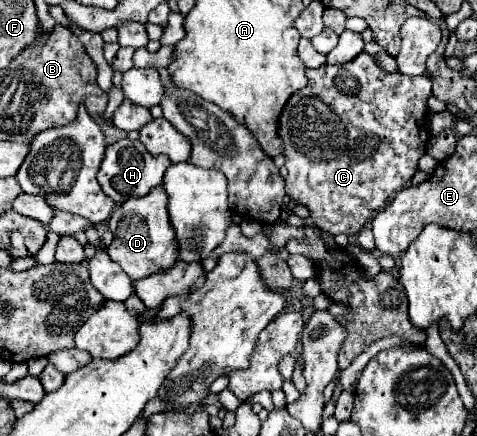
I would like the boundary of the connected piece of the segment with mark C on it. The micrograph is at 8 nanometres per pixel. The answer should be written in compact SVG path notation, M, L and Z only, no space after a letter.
M360 52L354 60L314 70L314 84L308 82L300 92L294 92L278 118L278 136L286 158L286 194L292 200L308 206L310 218L318 228L330 234L358 234L364 224L398 192L414 172L418 160L426 154L430 140L428 130L428 98L432 94L432 78L426 74L406 76L402 72L386 72L378 62Z

